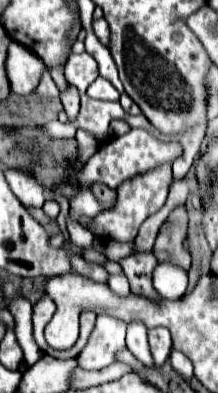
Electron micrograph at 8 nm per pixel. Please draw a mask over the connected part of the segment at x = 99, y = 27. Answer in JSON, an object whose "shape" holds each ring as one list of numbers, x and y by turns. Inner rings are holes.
{"shape":[[104,18,93,20,93,32,95,32,95,36,103,44,107,44,107,40,109,40,109,28,107,28,107,22,105,22]]}

